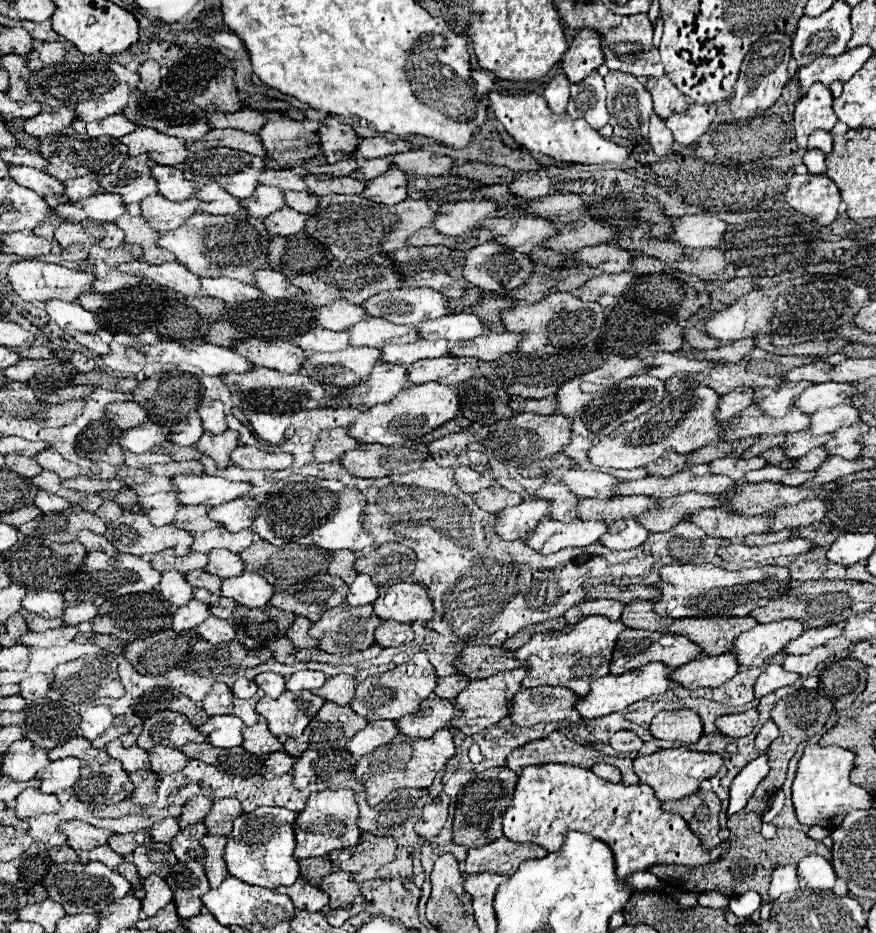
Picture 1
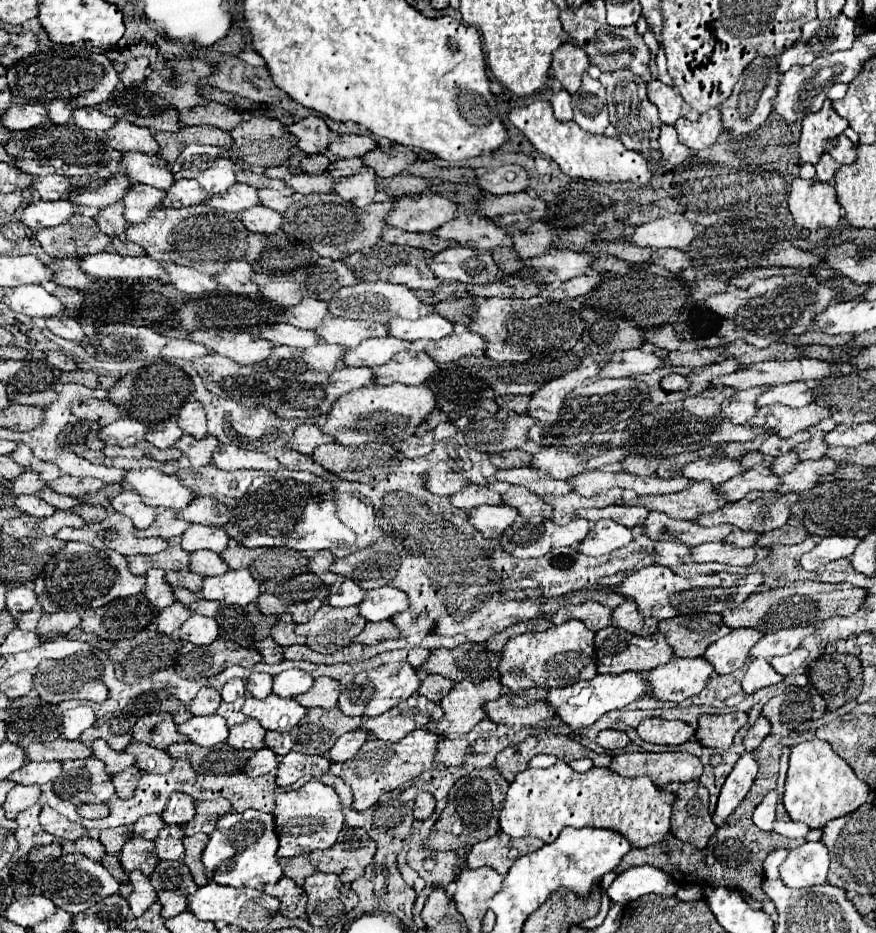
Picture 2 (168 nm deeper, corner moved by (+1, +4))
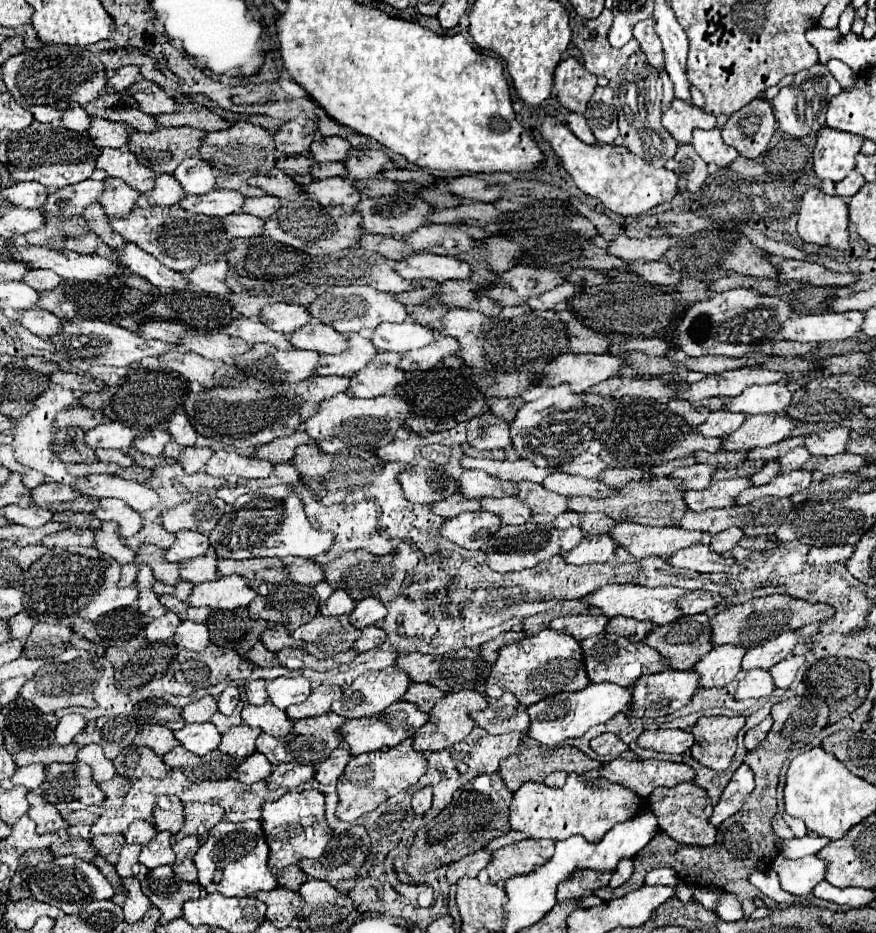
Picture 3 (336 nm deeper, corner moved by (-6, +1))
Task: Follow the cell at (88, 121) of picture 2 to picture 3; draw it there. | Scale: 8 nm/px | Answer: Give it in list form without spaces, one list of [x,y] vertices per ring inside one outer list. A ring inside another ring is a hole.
[[[71,103],[69,109],[65,109],[65,113],[61,117],[63,127],[71,129],[71,131],[77,131],[77,133],[85,133],[87,127],[89,127],[89,121],[91,121],[91,117],[77,103]]]

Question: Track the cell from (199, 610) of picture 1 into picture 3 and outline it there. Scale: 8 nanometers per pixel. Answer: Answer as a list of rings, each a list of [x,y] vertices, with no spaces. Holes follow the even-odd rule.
[[[167,611],[167,615],[153,619],[145,625],[145,639],[147,641],[169,641],[179,623],[181,623],[179,617],[171,611]]]

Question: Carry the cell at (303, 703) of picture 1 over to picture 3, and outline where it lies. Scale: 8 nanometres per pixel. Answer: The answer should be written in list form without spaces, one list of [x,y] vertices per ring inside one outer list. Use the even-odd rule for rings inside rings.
[[[267,701],[261,707],[245,705],[241,711],[241,719],[249,727],[259,727],[263,733],[273,737],[283,737],[291,731],[293,721],[285,715],[285,711],[277,709],[271,701]]]

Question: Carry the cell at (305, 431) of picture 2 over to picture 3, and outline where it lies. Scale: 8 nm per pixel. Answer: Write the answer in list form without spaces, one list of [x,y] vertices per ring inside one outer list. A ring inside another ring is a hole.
[[[301,429],[291,433],[289,437],[281,437],[281,439],[275,439],[271,443],[267,443],[267,445],[257,447],[253,457],[255,459],[265,459],[265,461],[271,461],[273,465],[277,465],[277,463],[289,461],[295,447],[299,447],[299,445],[313,445],[313,439],[309,439],[309,435],[303,433]]]

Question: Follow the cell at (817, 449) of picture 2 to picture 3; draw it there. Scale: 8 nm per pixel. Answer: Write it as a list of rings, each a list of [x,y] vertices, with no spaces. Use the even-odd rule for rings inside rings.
[[[795,447],[795,449],[791,449],[787,455],[783,455],[781,459],[777,459],[777,463],[781,465],[781,469],[779,469],[779,473],[789,473],[789,471],[797,471],[807,459],[809,459],[811,455],[807,453],[807,449],[803,449],[803,447]]]

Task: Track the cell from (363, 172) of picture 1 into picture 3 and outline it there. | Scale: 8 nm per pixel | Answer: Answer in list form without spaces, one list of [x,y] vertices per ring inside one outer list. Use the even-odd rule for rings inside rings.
[[[337,161],[337,163],[313,163],[311,165],[311,175],[315,179],[335,177],[335,175],[343,175],[343,173],[345,173],[345,165],[341,161]]]

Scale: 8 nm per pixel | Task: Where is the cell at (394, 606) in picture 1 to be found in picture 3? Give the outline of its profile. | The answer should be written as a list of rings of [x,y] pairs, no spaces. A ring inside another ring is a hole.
[[[373,597],[361,599],[351,613],[351,625],[355,625],[357,629],[363,629],[367,625],[381,623],[385,613],[387,613],[387,609],[379,599],[373,599]]]

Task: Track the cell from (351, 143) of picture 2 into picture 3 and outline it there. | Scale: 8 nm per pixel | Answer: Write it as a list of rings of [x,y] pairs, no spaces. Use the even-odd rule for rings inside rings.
[[[315,133],[313,143],[309,147],[309,155],[313,161],[323,163],[323,161],[343,161],[343,157],[349,153],[351,145],[347,139],[341,137],[321,137]]]

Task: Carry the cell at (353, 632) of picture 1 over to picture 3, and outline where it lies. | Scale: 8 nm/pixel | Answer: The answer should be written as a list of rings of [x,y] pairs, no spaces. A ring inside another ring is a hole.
[[[317,615],[291,635],[293,639],[301,639],[305,643],[303,649],[309,651],[309,655],[317,659],[329,659],[337,653],[351,649],[353,641],[361,635],[361,631],[349,623],[349,615]]]

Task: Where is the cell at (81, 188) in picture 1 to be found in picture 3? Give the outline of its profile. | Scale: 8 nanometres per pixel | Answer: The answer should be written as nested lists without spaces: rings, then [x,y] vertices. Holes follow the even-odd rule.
[[[29,181],[29,183],[15,183],[11,187],[1,189],[1,199],[9,201],[15,207],[25,207],[25,209],[41,209],[43,201],[47,197],[47,187]]]

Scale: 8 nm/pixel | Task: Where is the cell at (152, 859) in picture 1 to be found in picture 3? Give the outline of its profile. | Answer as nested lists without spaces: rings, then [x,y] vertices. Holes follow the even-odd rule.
[[[125,845],[119,853],[119,861],[115,865],[117,869],[117,875],[119,877],[137,877],[137,879],[143,879],[147,875],[147,867],[143,867],[137,857],[139,857],[139,851],[141,851],[141,845]]]

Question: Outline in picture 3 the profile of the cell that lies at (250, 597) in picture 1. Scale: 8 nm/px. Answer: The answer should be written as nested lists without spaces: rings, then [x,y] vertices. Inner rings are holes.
[[[239,575],[231,577],[219,577],[217,581],[209,583],[199,583],[193,587],[191,597],[187,603],[191,607],[211,607],[211,609],[237,609],[237,607],[247,607],[257,591],[253,591],[247,581],[243,581]]]

